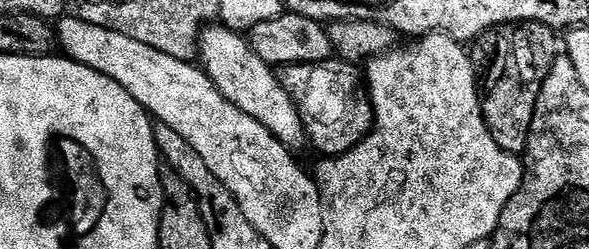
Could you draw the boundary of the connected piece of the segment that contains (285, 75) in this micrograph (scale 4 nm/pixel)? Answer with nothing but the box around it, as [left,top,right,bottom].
[280,59,374,158]

